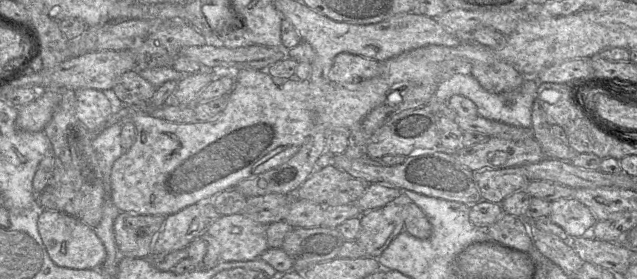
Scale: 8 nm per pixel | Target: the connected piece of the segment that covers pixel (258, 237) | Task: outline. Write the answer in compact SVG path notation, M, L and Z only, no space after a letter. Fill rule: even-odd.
M238 213L219 217L206 232L219 242L221 262L252 261L269 248L268 226Z

